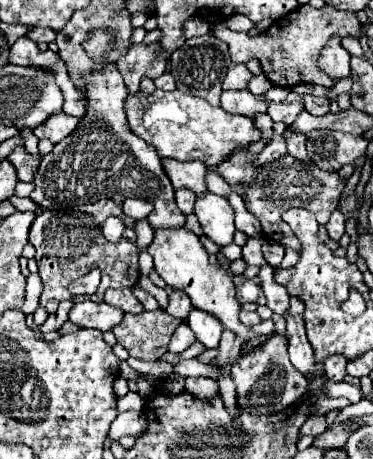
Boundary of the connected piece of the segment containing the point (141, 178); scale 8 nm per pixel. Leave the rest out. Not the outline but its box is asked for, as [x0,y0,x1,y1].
[29,64,185,228]

